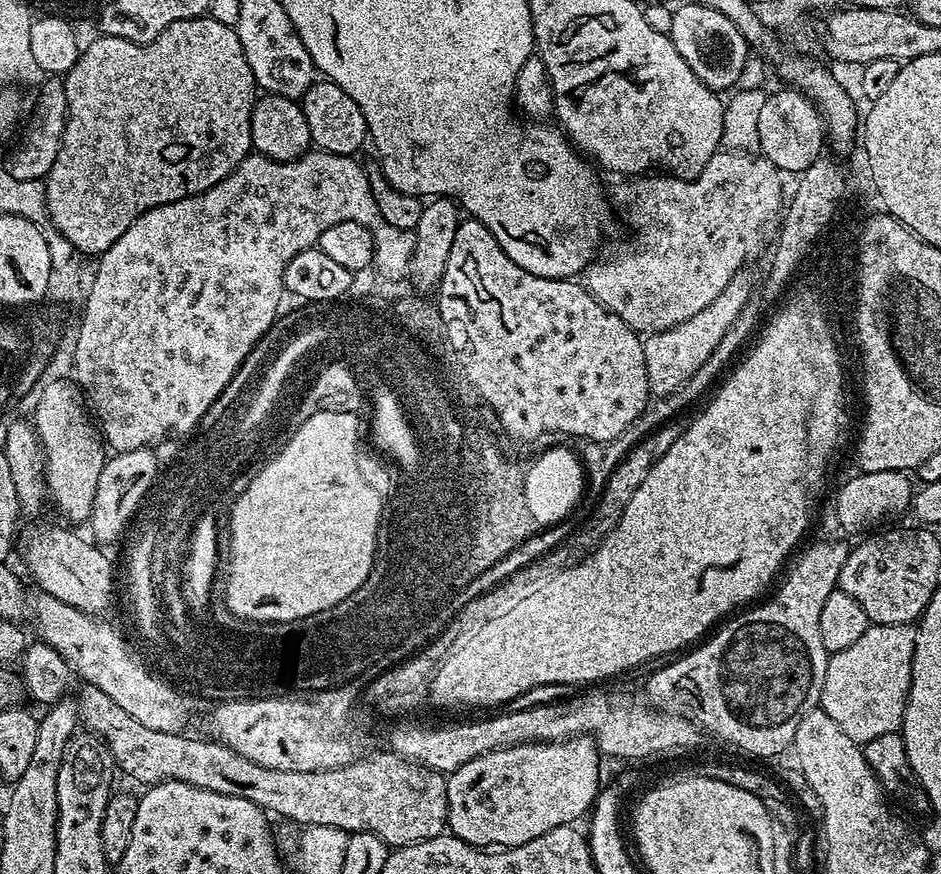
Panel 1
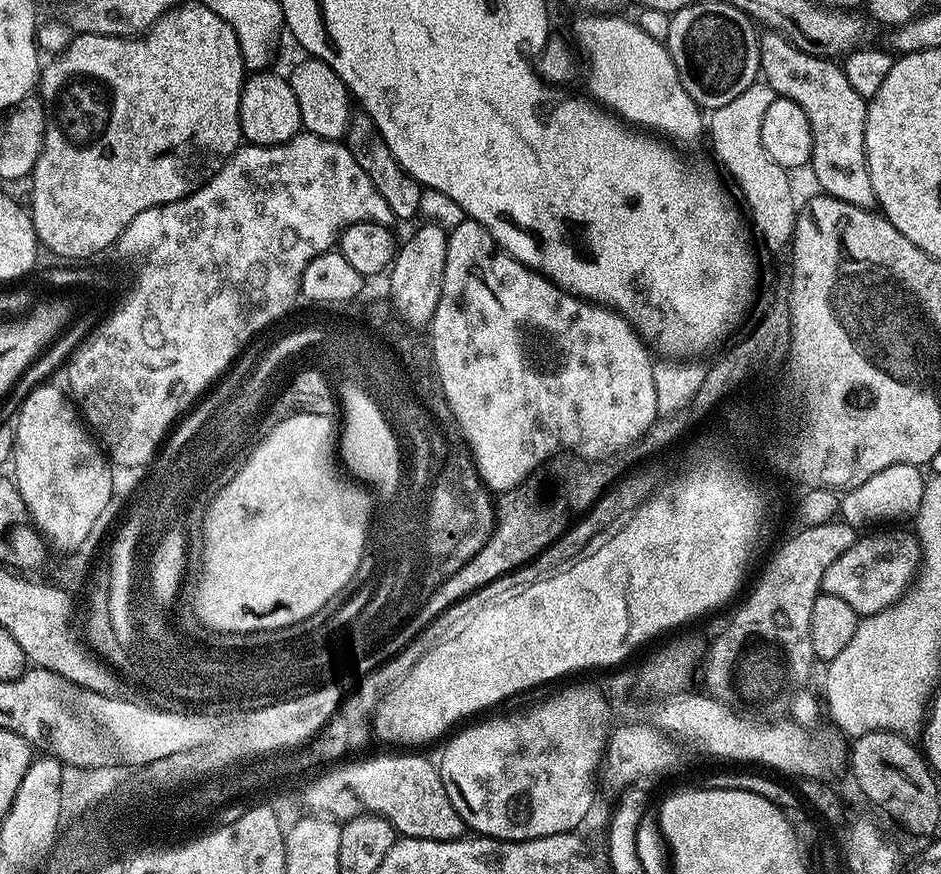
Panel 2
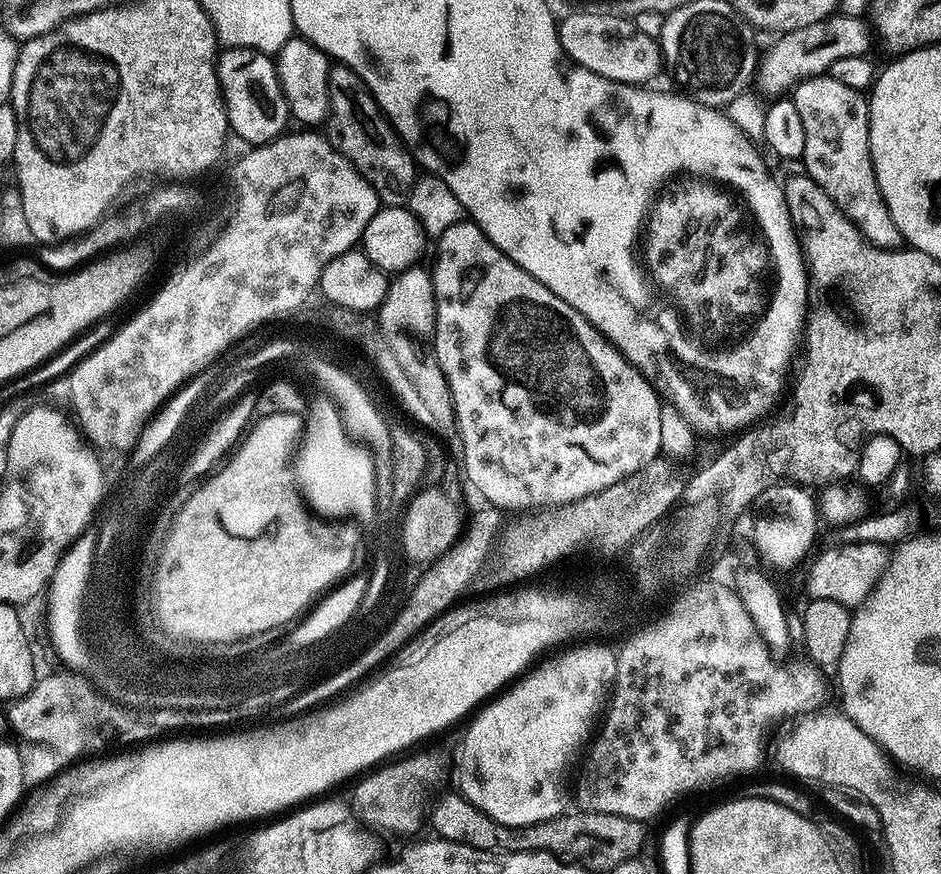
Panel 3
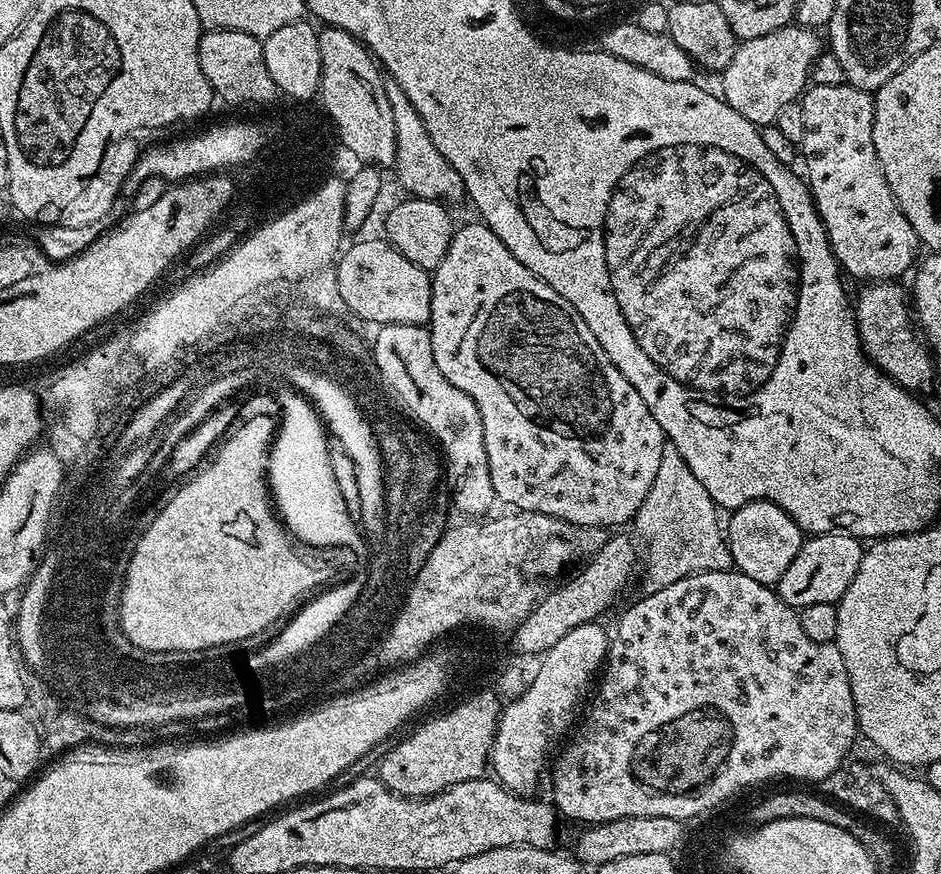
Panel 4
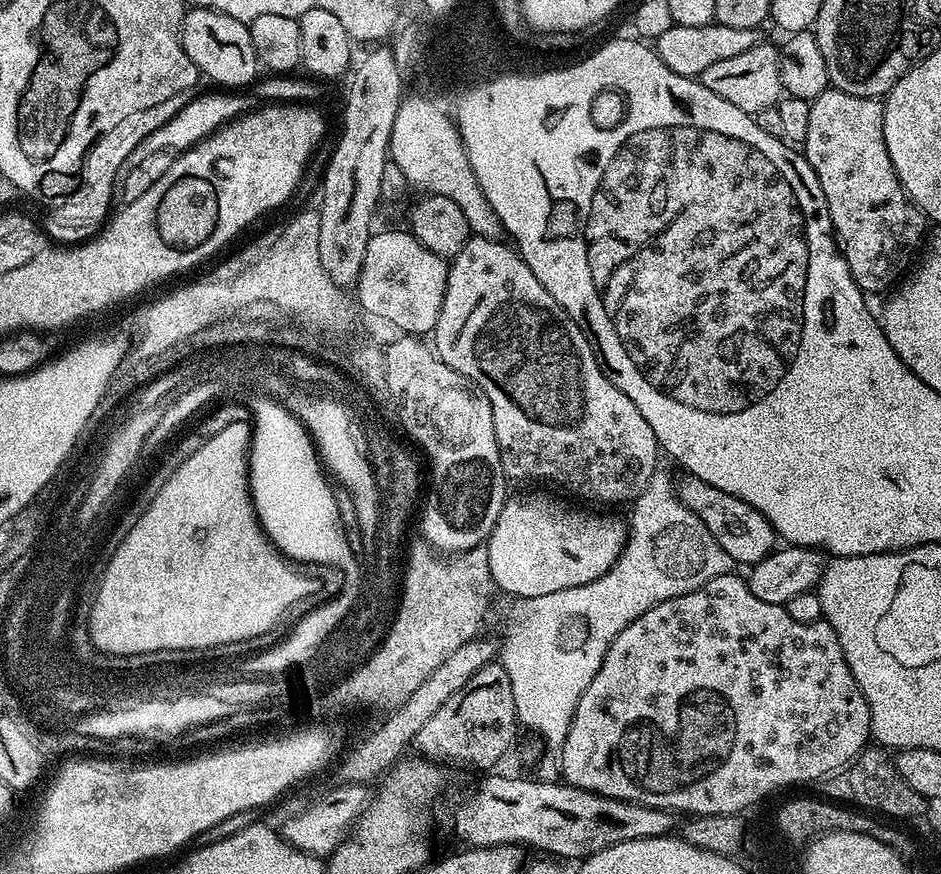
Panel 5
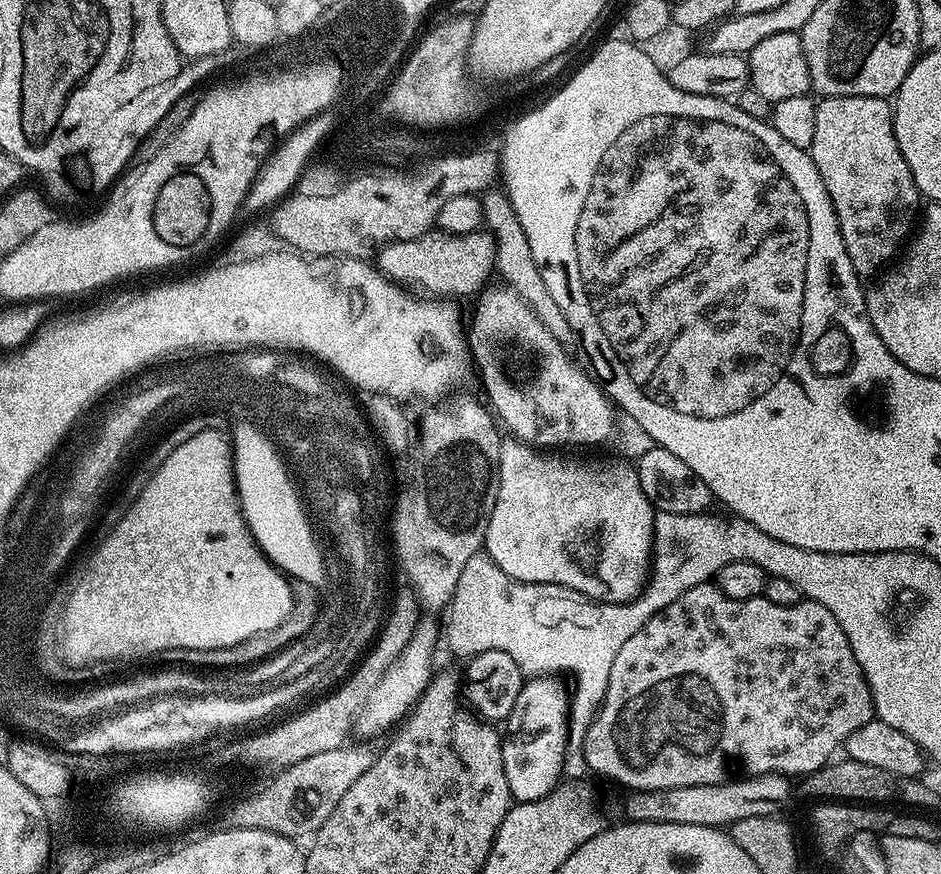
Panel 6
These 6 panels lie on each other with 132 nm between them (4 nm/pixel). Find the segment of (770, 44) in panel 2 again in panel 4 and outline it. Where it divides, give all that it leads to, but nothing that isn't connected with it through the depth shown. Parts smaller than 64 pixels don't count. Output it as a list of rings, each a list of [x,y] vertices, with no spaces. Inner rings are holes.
[[[847,82],[838,86],[812,84],[803,93],[799,103],[806,121],[806,134],[798,146],[802,153],[802,164],[804,160],[804,168],[808,171],[806,183],[812,200],[816,203],[816,210],[820,213],[820,220],[824,224],[837,264],[859,282],[899,281],[899,276],[906,275],[908,271],[909,275],[913,271],[921,255],[922,245],[914,226],[910,226],[910,218],[906,218],[906,214],[898,206],[874,150],[876,101],[873,93],[855,88]]]

